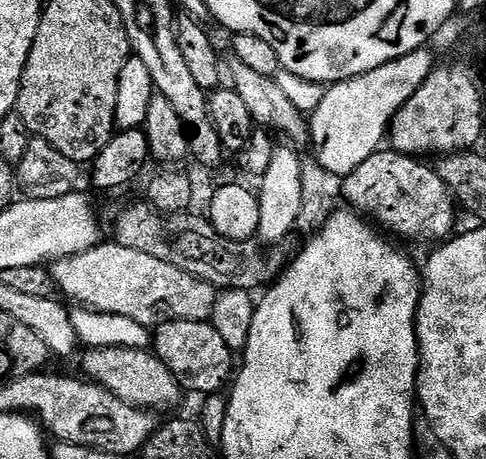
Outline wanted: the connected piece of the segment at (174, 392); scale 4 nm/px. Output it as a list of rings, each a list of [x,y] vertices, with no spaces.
[[[100,347],[87,349],[82,358],[83,375],[136,408],[172,408],[182,397],[180,384],[155,353],[143,348]]]

